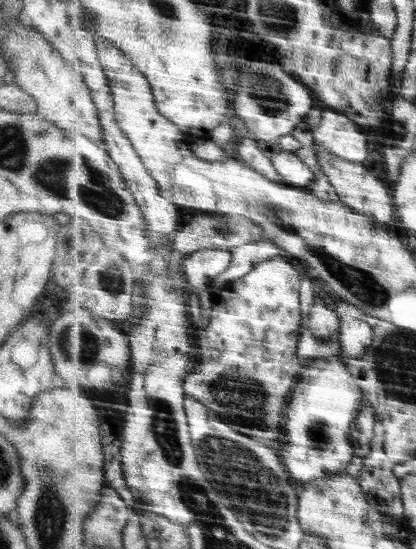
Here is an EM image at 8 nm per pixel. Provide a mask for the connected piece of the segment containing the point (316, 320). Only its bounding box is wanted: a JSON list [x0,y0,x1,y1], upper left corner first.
[308,296,341,341]

